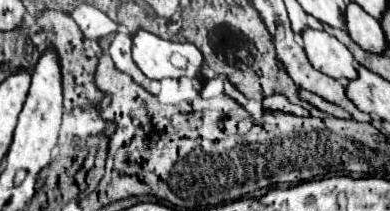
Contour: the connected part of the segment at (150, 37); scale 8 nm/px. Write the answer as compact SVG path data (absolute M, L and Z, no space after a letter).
M137 30L135 36L133 36L133 60L135 64L141 68L141 72L147 76L147 78L153 78L153 80L161 80L161 78L189 78L193 82L193 88L197 92L203 90L205 86L205 76L203 76L203 64L205 64L205 58L201 54L201 50L193 44L183 44L183 42L169 42L169 40L163 40L151 32L145 32L145 30Z

